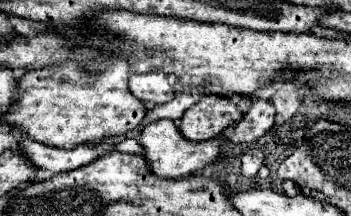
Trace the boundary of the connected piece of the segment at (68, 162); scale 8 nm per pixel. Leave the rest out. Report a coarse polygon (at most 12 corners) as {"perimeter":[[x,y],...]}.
{"perimeter":[[22,136],[30,160],[54,174],[82,168],[108,152],[142,154],[136,140],[54,148]]}

